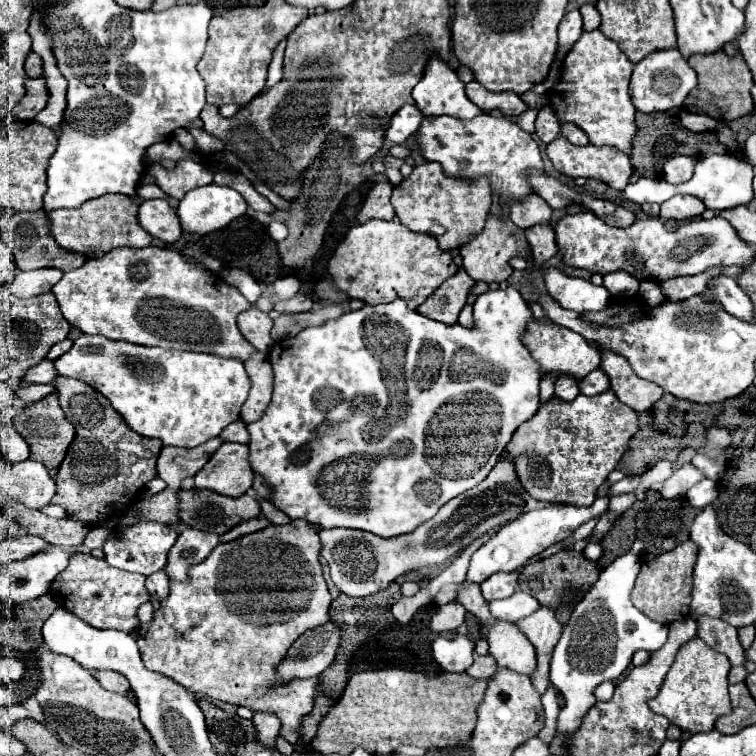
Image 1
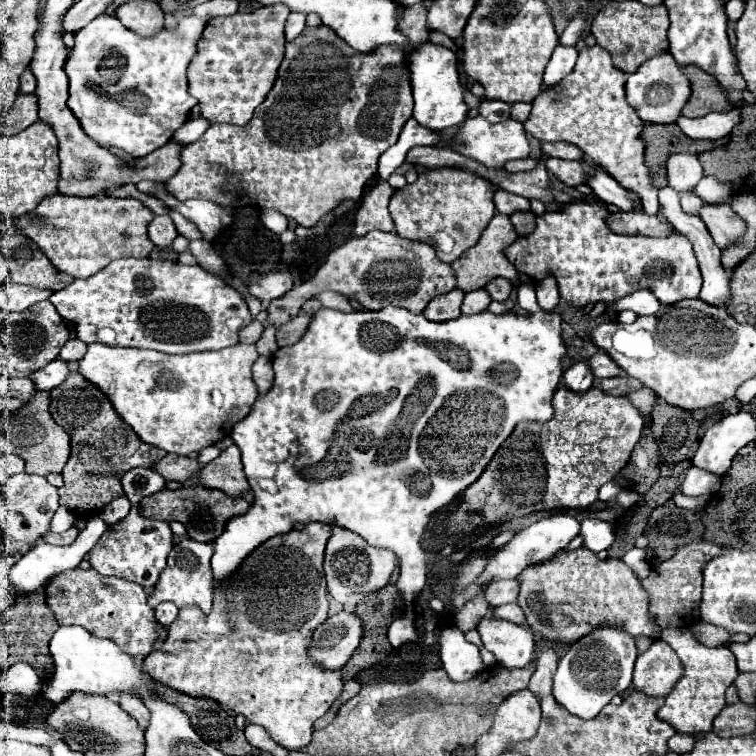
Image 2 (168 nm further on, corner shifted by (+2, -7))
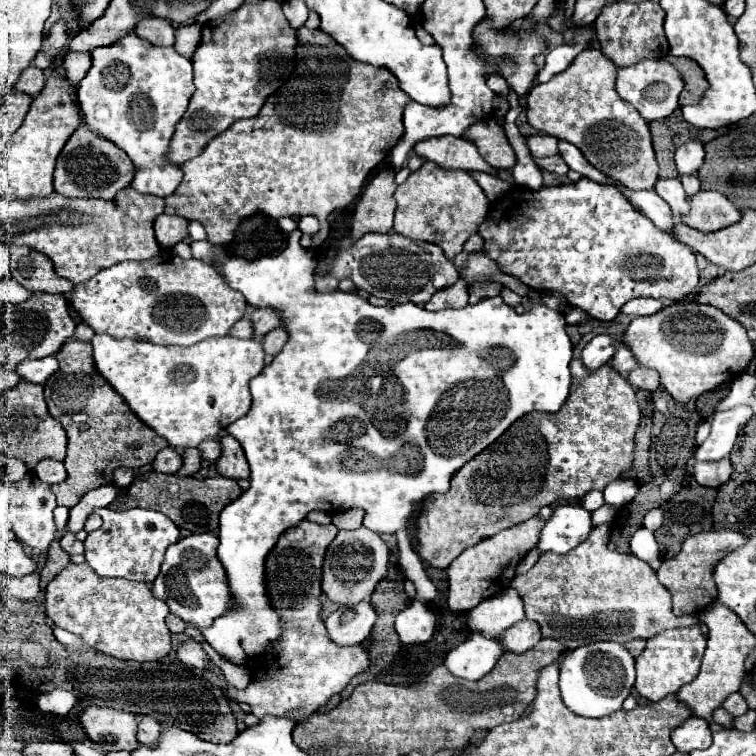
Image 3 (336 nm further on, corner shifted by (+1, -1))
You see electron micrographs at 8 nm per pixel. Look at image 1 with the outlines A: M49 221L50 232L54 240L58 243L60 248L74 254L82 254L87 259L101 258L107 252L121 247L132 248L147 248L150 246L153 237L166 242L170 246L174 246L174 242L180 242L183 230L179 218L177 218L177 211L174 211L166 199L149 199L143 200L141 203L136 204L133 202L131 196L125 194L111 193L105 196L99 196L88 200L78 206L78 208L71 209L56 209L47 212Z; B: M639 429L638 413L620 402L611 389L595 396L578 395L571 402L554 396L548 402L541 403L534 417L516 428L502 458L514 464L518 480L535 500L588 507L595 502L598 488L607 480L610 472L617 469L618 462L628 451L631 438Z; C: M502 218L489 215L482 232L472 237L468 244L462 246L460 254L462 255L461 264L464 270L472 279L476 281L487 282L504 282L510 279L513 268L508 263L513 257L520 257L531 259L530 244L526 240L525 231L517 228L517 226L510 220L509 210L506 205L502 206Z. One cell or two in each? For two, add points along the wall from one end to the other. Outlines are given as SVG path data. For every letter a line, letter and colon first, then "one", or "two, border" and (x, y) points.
A: two, border (139, 204), (136, 214), (138, 221), (153, 236)
B: one
C: one

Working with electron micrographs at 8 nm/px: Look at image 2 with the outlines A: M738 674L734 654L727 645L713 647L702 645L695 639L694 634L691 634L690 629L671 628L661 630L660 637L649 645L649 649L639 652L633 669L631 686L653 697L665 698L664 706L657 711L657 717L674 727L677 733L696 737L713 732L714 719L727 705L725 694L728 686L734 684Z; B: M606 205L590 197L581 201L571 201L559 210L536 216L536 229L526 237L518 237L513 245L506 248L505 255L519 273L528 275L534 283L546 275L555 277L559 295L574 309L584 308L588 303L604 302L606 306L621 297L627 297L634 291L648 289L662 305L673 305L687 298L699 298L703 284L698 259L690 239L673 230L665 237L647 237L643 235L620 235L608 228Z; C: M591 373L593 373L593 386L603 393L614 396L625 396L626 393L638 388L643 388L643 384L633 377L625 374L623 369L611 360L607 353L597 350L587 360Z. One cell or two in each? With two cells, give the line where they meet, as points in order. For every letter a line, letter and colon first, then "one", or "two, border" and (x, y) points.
A: two, border (658, 638), (663, 640), (673, 650), (681, 662), (682, 668), (681, 675), (665, 697)
B: one
C: two, border (624, 375), (609, 376), (595, 378)

